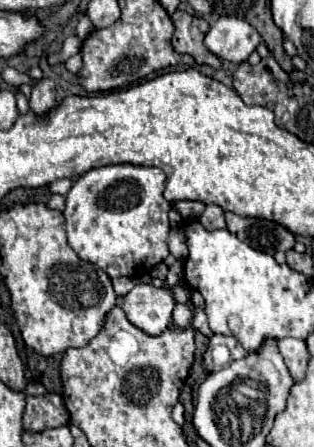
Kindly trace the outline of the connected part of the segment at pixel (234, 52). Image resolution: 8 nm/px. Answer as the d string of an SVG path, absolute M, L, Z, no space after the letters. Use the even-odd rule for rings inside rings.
M220 17L206 33L204 45L220 59L242 63L258 47L258 31L238 17Z

